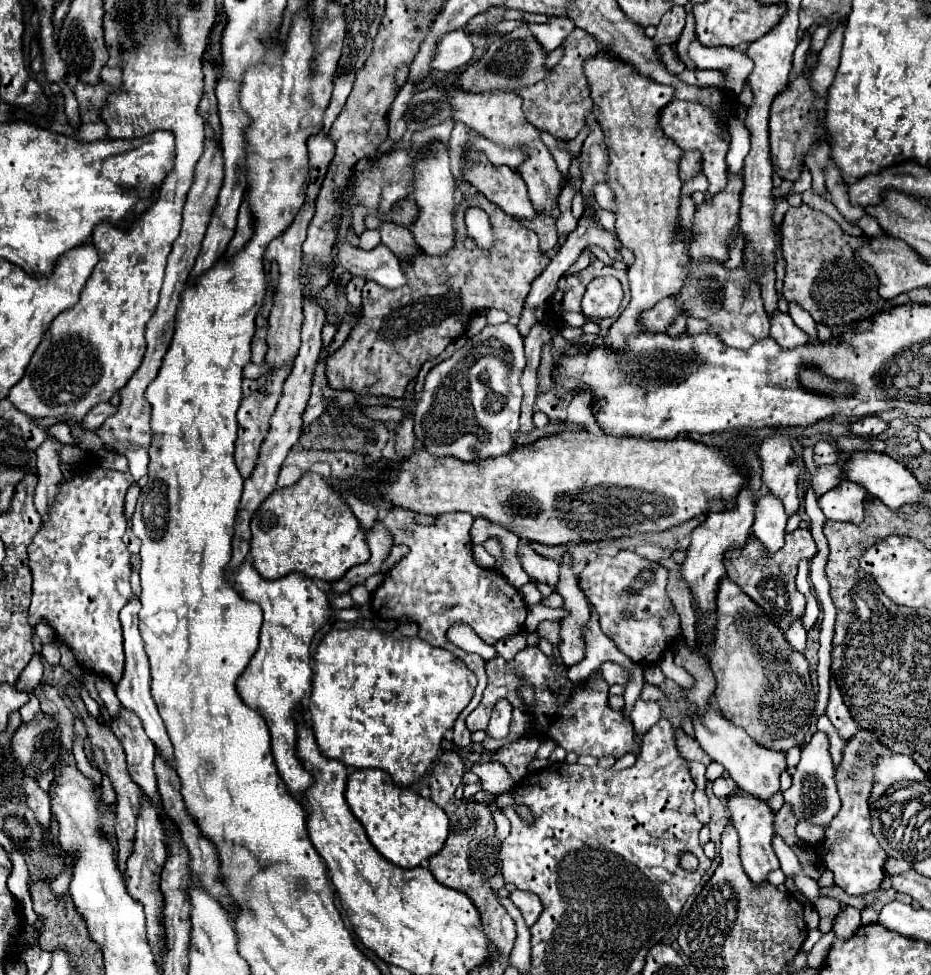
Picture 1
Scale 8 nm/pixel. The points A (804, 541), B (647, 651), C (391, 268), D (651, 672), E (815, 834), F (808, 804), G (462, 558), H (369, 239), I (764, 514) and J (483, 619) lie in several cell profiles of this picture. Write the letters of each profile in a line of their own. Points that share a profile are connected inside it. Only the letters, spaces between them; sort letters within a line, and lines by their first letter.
A
B
C
D
E
F
G J
H
I

